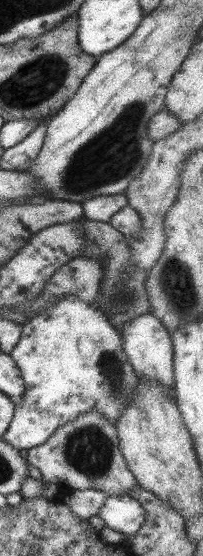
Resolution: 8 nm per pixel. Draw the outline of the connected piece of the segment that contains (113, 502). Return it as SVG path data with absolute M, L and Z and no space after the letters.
M130 495L106 496L106 501L100 507L97 516L102 519L106 527L128 537L135 535L145 521L142 506Z

